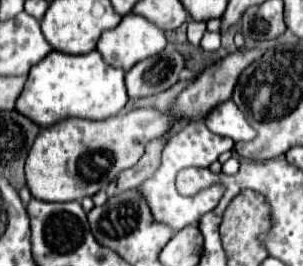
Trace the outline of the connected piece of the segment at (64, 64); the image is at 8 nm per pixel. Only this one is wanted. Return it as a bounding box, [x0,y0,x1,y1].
[16,51,128,127]

